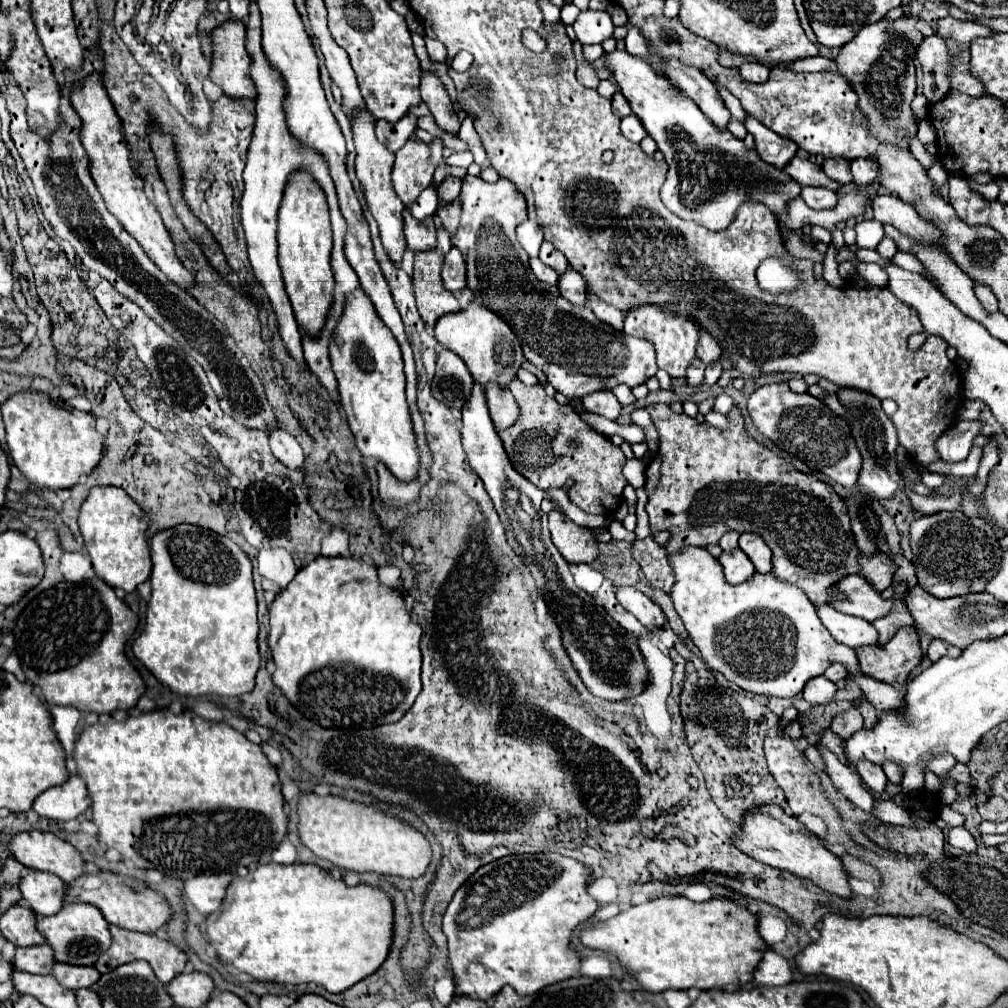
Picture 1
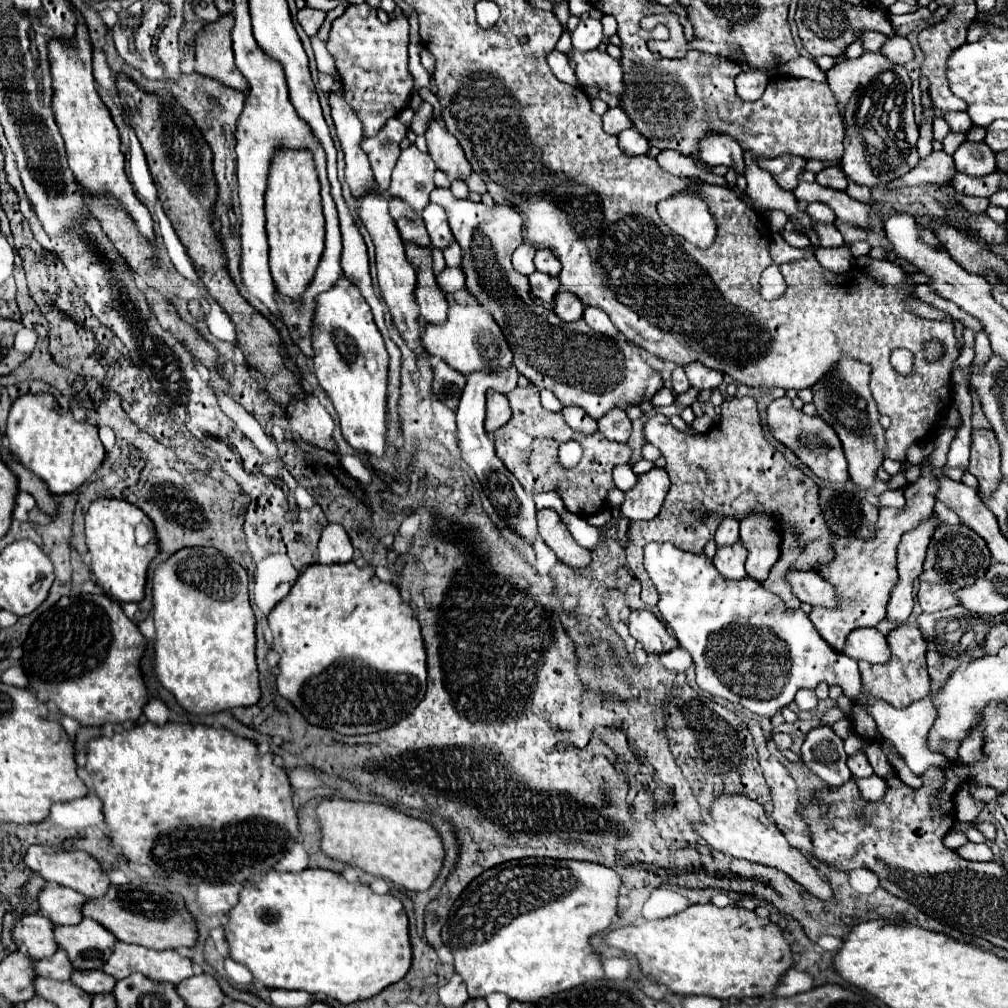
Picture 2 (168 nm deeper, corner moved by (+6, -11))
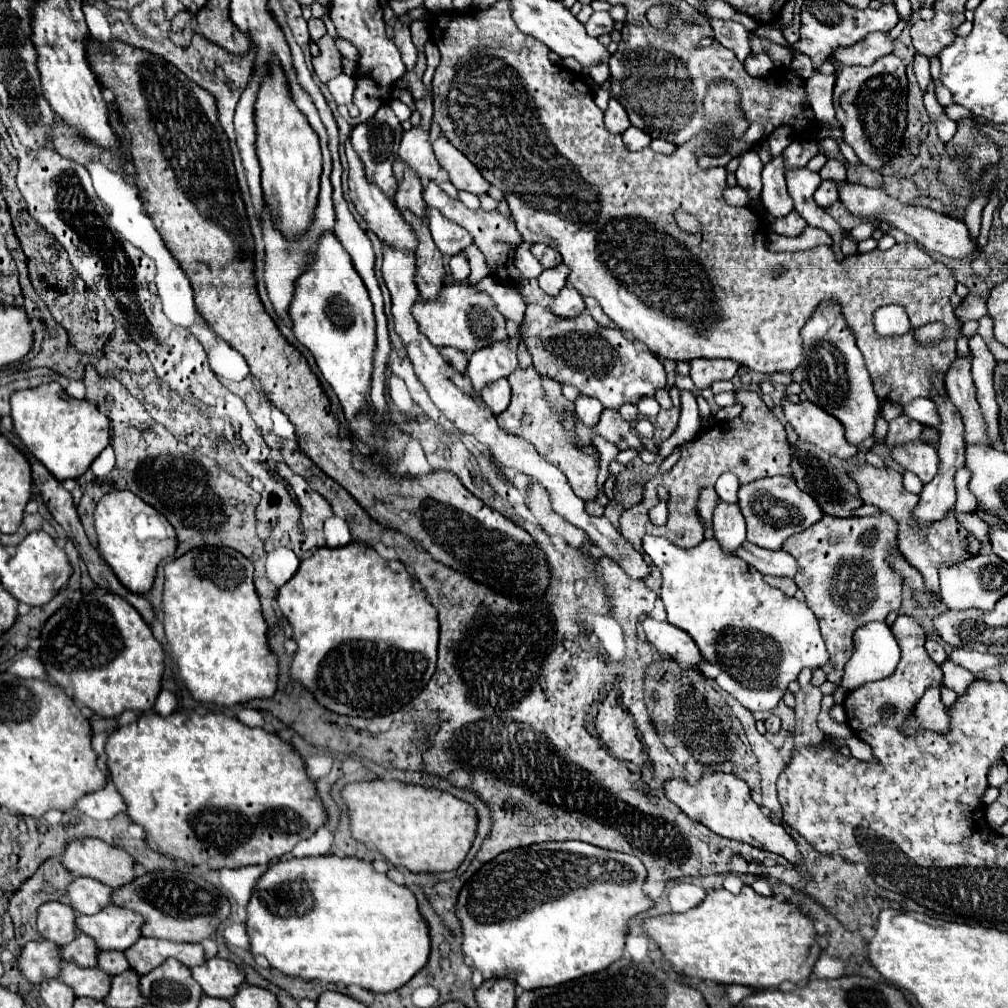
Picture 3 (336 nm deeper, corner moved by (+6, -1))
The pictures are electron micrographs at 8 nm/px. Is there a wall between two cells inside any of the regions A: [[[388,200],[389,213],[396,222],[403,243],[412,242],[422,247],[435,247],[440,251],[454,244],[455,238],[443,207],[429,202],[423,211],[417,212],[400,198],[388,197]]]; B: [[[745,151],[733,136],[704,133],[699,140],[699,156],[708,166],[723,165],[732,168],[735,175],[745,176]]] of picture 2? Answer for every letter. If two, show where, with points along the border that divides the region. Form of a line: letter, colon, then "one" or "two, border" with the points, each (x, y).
A: two, border (421, 212), (426, 229), (430, 246)
B: one

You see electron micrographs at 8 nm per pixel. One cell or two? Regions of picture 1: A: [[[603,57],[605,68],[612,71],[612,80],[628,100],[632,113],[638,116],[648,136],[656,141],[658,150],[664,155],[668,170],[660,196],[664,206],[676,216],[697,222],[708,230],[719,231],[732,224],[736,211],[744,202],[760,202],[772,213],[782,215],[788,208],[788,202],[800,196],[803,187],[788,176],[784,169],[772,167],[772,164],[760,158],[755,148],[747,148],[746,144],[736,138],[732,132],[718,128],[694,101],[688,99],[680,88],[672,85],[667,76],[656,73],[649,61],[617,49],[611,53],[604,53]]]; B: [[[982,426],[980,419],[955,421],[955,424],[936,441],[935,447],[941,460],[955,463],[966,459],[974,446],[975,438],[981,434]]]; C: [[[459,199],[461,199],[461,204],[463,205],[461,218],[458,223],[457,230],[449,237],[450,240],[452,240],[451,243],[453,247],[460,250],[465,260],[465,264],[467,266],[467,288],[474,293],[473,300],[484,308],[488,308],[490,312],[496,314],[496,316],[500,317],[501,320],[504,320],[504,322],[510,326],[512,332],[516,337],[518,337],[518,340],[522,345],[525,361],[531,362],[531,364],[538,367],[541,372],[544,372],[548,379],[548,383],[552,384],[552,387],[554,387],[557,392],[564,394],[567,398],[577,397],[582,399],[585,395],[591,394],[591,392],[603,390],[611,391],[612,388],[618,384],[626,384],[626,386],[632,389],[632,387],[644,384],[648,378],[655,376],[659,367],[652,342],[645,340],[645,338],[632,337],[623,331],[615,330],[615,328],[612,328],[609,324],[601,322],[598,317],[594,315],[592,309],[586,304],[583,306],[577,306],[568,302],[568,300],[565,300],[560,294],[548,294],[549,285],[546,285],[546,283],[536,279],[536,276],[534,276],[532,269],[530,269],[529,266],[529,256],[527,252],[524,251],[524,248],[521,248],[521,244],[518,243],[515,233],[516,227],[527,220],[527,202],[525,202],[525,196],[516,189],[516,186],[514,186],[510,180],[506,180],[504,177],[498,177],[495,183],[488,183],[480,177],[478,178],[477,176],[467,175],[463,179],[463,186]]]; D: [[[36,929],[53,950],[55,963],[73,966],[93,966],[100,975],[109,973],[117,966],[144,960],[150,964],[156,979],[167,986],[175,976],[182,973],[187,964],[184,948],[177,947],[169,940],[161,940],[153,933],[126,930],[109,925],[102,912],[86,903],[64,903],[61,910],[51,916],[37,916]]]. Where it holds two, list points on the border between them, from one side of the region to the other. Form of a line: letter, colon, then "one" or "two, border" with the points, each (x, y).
A: one
B: one
C: one
D: two, border (109, 925), (110, 945), (95, 962), (95, 966)

